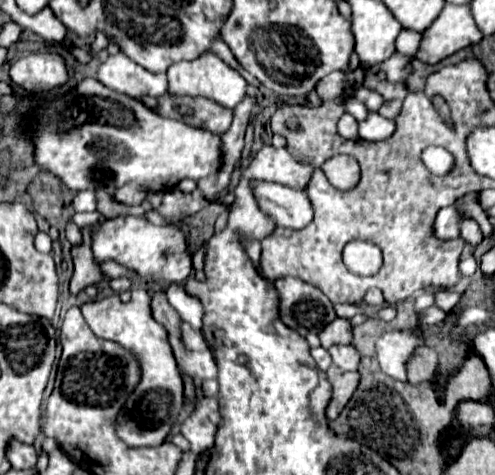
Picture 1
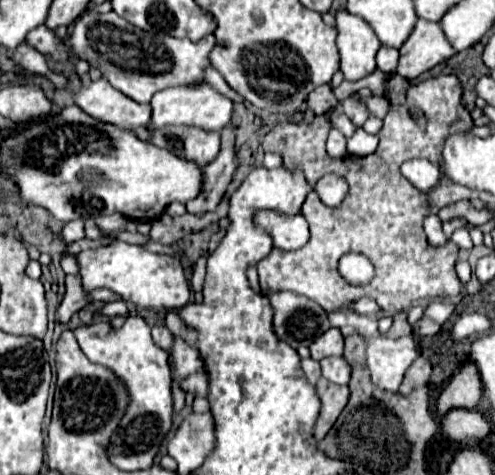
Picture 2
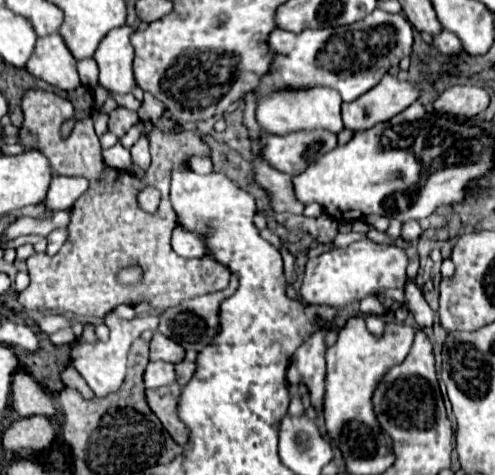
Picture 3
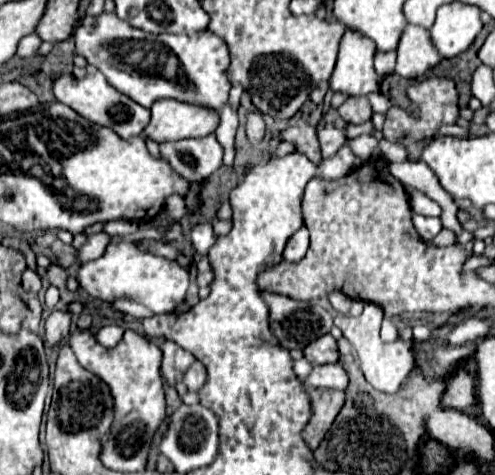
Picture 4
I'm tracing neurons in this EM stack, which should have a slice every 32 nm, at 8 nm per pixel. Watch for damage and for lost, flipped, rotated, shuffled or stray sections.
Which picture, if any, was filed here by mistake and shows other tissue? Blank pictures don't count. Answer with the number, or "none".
none

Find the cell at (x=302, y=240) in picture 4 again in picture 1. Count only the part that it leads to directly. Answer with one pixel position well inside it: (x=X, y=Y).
(x=290, y=208)

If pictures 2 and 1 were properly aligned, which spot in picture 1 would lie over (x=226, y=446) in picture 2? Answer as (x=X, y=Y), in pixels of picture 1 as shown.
(x=238, y=427)

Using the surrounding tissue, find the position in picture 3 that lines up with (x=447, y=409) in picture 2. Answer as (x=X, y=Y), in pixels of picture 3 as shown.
(x=44, y=415)

